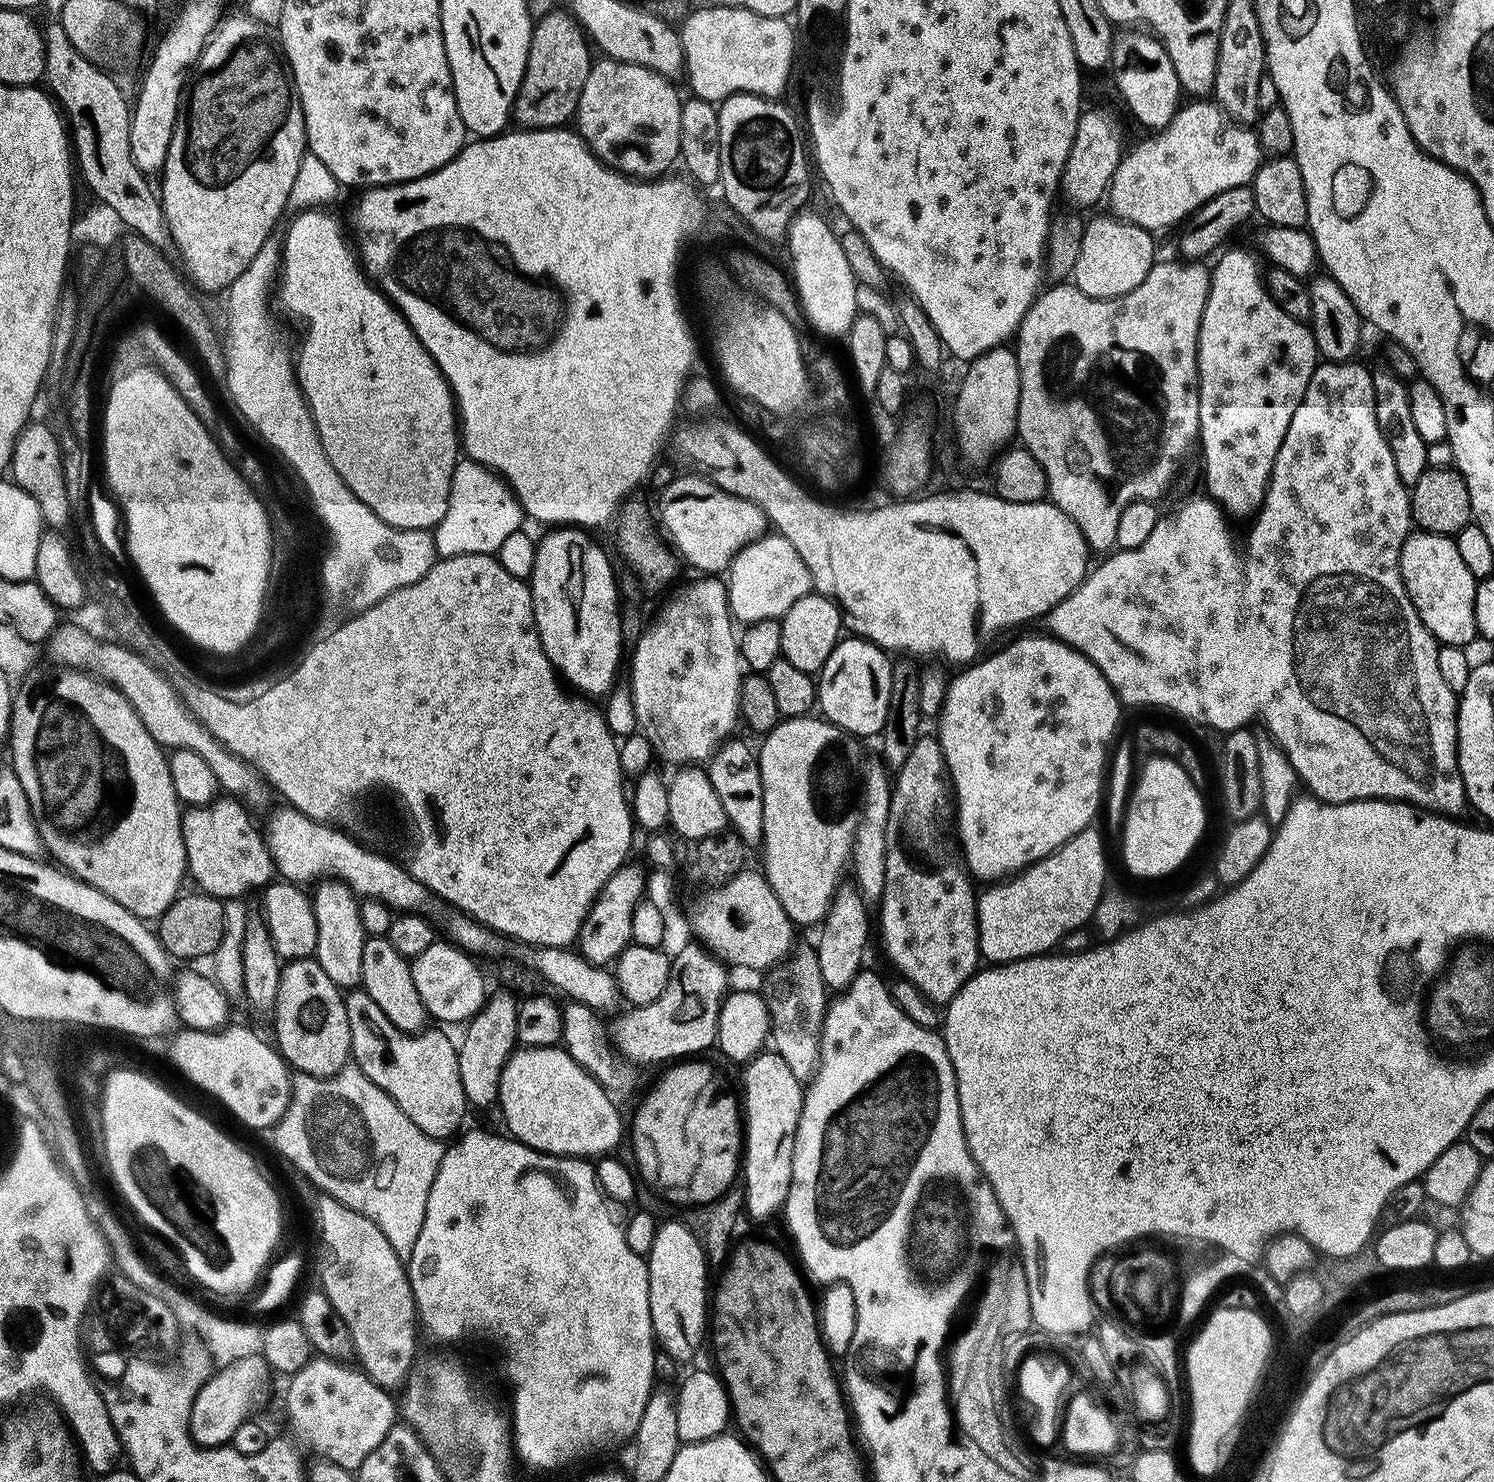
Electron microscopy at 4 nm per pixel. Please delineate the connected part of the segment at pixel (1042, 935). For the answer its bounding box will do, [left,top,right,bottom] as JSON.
[976,826,1108,965]

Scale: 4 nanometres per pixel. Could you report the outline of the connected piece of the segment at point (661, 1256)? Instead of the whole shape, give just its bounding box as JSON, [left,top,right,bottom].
[646,1220,710,1362]

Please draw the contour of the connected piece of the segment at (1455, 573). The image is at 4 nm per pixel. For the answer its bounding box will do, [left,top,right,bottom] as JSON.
[1400,531,1477,649]

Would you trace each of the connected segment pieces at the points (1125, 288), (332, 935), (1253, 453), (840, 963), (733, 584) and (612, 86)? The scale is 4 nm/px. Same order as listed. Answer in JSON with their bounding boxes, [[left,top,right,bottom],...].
[[1074,216,1154,300],[312,878,366,990],[1198,248,1318,517],[815,886,869,990],[726,535,813,626],[574,58,682,178]]

